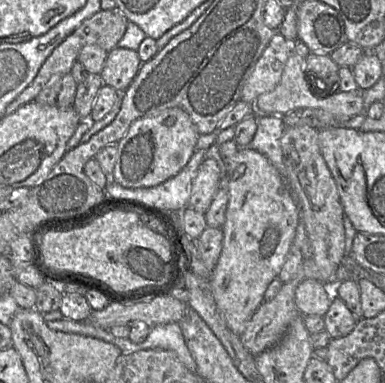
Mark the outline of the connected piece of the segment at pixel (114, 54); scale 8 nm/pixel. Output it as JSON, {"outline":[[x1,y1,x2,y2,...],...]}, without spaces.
{"outline":[[115,47,108,53,100,73,104,85,123,93,131,84,141,67,141,60,135,50]]}

